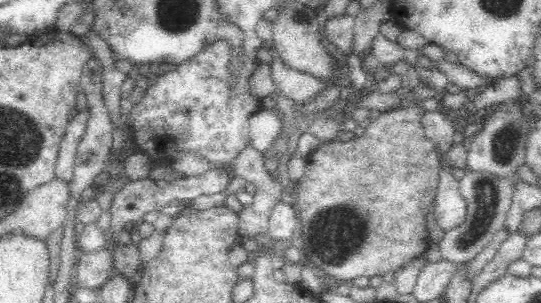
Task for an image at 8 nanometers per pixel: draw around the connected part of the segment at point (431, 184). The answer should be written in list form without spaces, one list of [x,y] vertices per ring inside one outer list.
[[[407,102],[407,108],[397,108],[391,112],[381,112],[378,118],[373,122],[366,123],[365,132],[361,136],[354,136],[349,141],[340,141],[339,138],[321,142],[315,152],[312,152],[305,158],[305,172],[303,176],[296,182],[296,190],[298,197],[294,201],[296,214],[299,218],[299,225],[303,231],[303,260],[312,266],[320,276],[326,280],[336,278],[340,283],[351,284],[355,278],[359,276],[367,276],[367,278],[382,275],[390,276],[391,272],[395,272],[399,267],[407,264],[410,260],[417,259],[428,248],[431,242],[430,234],[425,226],[425,215],[433,208],[433,200],[436,195],[438,185],[438,165],[435,147],[432,142],[426,138],[421,128],[418,112],[421,107],[417,104]]]

